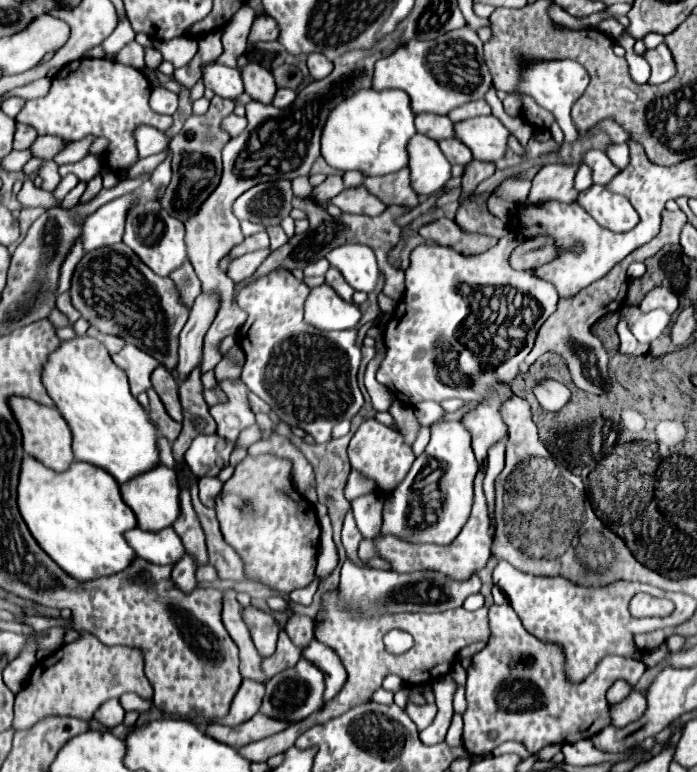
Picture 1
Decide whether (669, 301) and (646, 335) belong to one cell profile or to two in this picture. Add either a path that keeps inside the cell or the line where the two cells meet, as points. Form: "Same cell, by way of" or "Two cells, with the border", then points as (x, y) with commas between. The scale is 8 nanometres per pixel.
Two cells, with the border (640, 305), (641, 312), (644, 312), (645, 314), (651, 312), (652, 310), (662, 308), (663, 310), (666, 310), (666, 312), (669, 312), (671, 316)

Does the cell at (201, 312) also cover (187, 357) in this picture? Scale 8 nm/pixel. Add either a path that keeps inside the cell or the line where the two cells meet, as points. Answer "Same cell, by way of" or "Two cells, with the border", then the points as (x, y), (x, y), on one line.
Same cell, by way of (196, 331)

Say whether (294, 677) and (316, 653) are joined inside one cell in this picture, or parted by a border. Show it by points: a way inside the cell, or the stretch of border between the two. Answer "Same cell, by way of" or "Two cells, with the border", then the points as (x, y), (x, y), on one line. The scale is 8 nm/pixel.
Two cells, with the border (302, 656), (306, 660), (312, 662), (312, 664), (315, 664), (322, 671), (322, 674), (324, 674), (325, 692), (323, 699), (325, 700), (325, 702)

